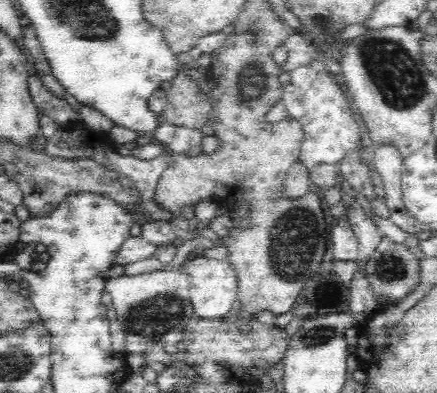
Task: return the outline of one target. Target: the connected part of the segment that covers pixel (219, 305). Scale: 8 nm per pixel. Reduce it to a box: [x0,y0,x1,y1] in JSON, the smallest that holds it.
[183,258,237,320]

